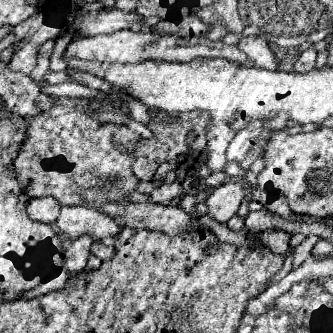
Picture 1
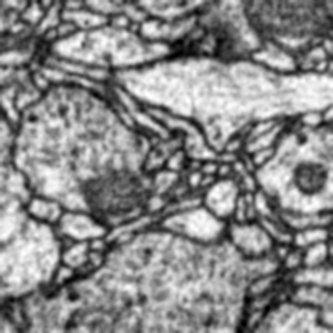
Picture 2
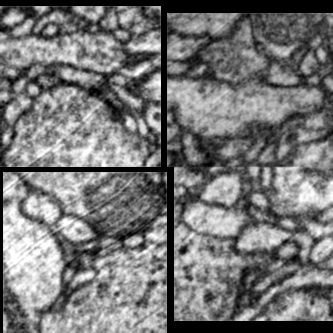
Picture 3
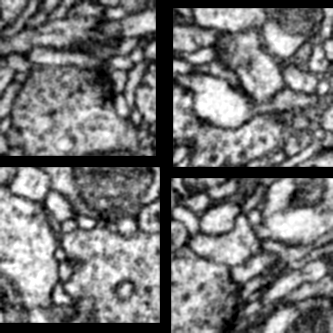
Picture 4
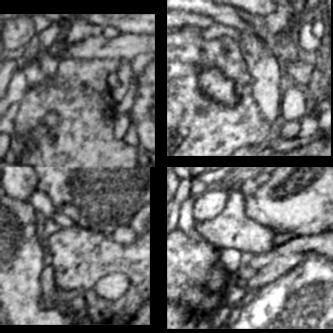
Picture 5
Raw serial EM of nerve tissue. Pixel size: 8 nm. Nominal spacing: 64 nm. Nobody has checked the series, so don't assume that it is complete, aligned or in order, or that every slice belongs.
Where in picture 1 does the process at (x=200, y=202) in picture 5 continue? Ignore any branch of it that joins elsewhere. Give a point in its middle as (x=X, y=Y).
(x=224, y=202)

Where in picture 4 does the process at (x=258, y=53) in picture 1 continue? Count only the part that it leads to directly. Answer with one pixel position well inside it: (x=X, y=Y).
(x=298, y=81)

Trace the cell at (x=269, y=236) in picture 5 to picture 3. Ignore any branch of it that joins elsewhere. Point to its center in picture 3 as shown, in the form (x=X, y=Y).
(x=221, y=221)

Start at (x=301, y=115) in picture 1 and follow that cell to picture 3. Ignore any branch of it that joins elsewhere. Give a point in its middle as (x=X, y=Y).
(x=212, y=110)

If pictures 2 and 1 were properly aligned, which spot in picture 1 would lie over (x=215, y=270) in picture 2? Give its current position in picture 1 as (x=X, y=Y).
(x=209, y=272)

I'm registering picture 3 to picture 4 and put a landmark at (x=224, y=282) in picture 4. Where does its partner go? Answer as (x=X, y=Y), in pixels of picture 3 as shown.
(x=225, y=256)

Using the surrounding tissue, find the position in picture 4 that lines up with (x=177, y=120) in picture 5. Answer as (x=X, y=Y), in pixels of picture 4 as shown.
(x=182, y=136)

